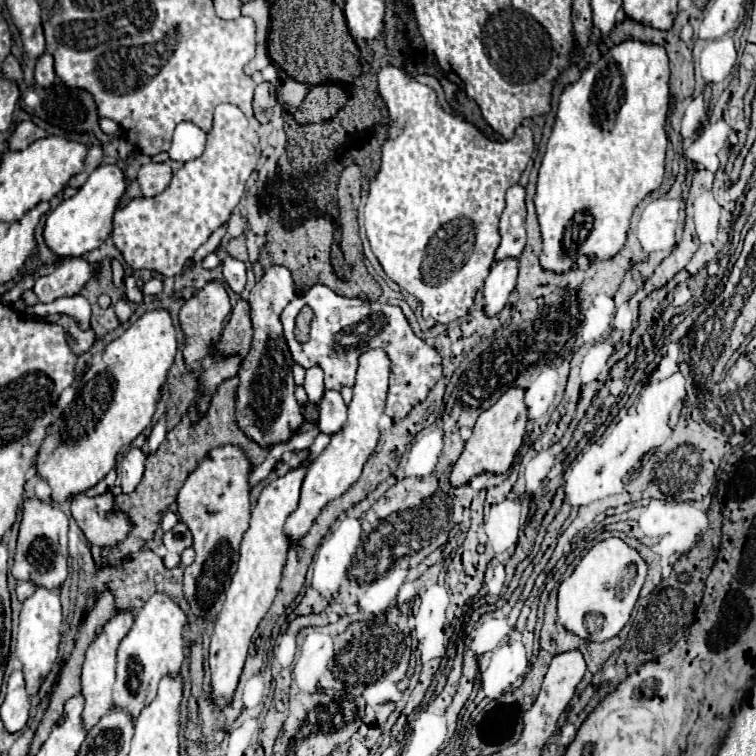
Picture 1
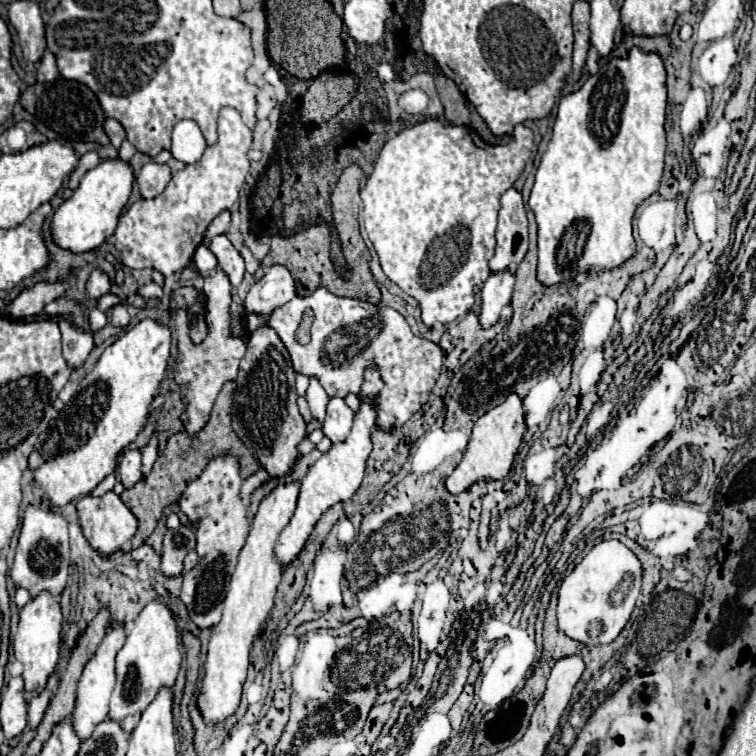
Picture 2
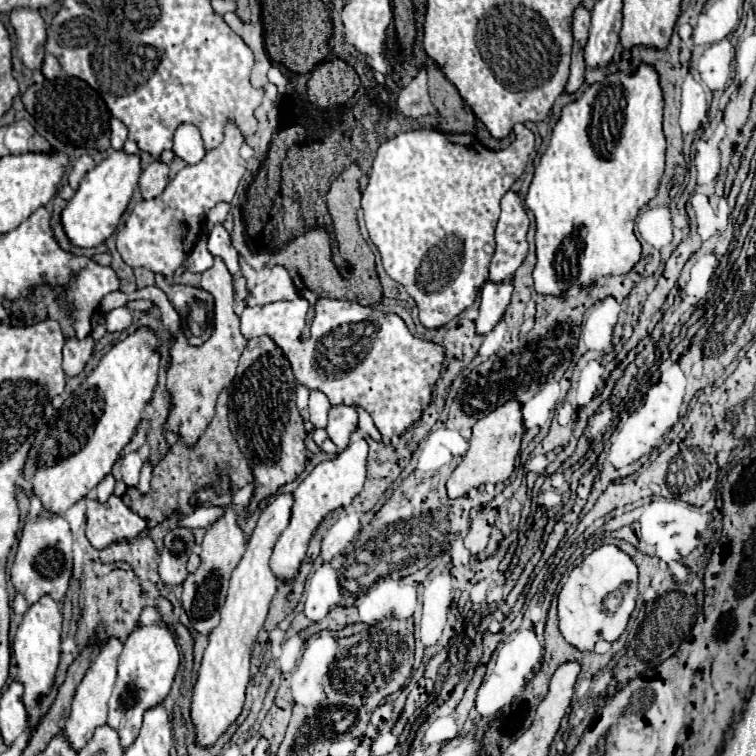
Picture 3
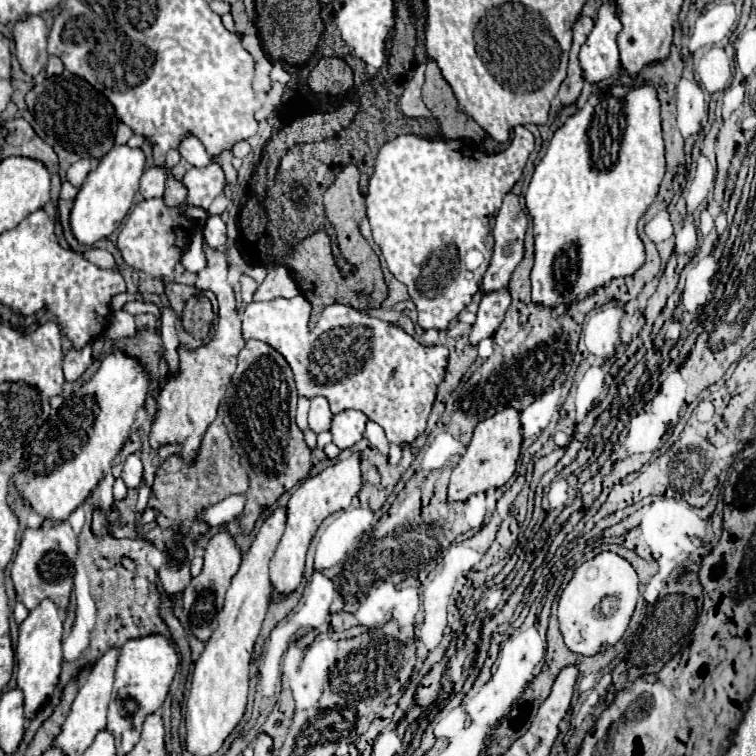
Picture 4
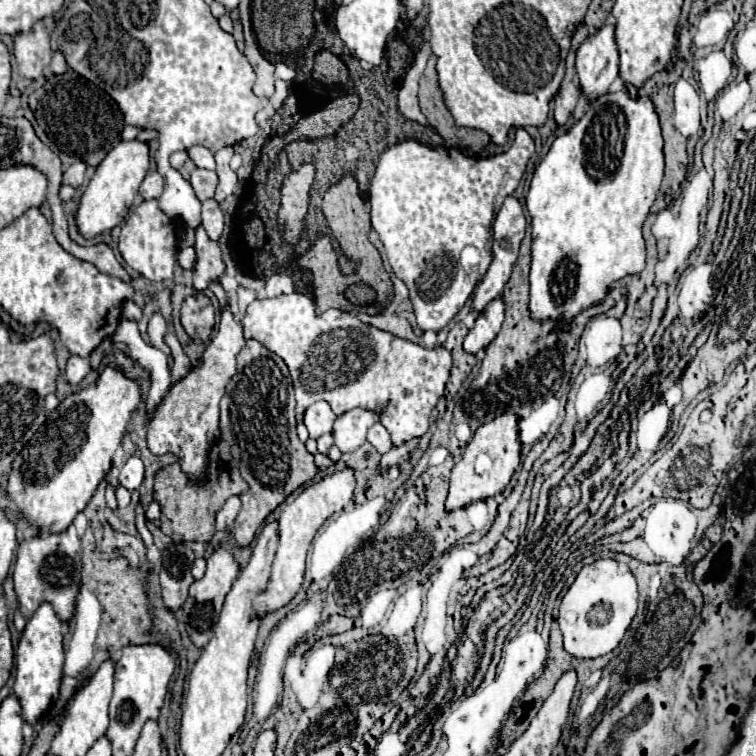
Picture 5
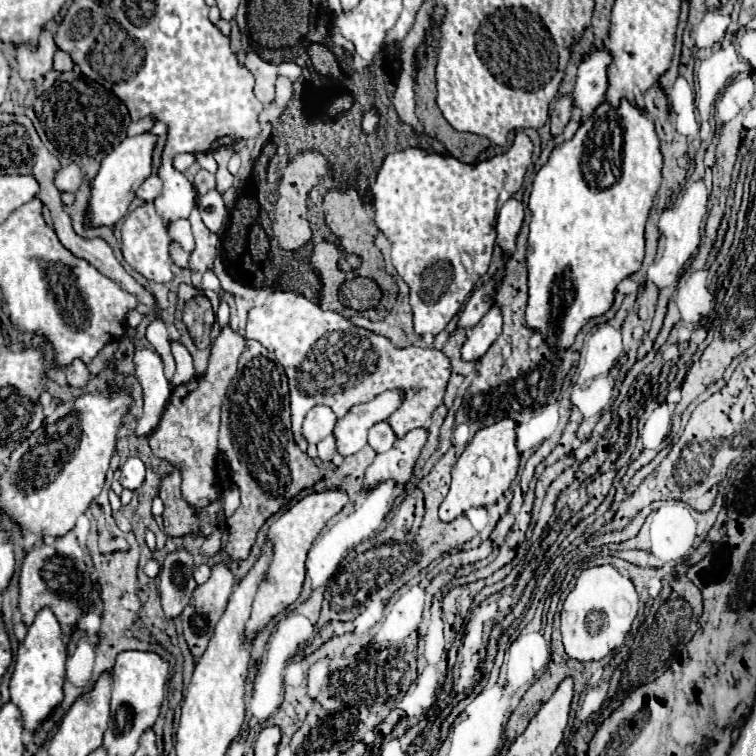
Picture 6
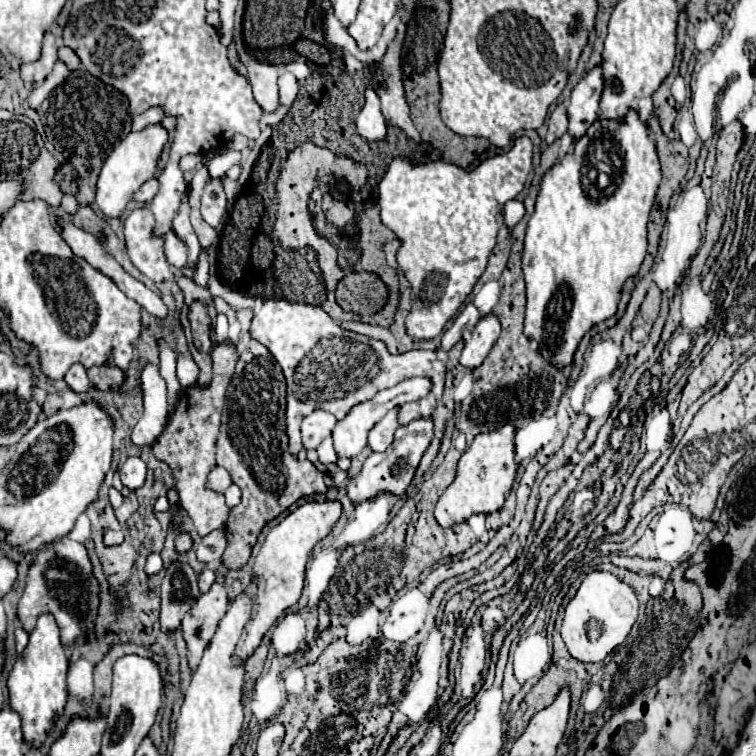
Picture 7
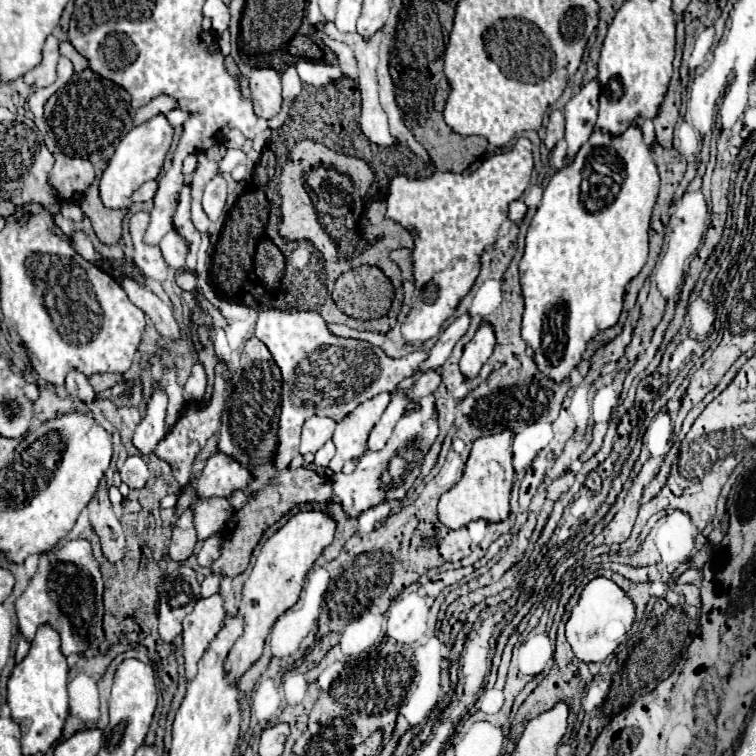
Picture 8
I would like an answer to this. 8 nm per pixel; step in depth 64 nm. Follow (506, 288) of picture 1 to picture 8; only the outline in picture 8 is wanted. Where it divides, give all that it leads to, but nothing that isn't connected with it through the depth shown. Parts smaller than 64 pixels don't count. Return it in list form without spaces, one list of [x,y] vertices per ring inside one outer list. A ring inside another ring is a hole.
[[[482,322],[474,338],[464,346],[464,354],[460,358],[460,370],[466,378],[474,378],[480,372],[482,364],[490,358],[494,344],[496,344],[494,326],[490,322]]]

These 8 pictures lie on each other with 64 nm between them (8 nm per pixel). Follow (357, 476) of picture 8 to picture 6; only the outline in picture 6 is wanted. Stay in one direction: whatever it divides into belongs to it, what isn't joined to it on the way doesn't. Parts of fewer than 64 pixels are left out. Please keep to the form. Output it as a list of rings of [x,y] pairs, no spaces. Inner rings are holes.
[[[422,428],[408,432],[402,440],[396,440],[388,452],[378,454],[376,460],[370,464],[364,476],[364,488],[376,488],[382,480],[388,478],[396,484],[406,484],[424,442],[426,430]]]

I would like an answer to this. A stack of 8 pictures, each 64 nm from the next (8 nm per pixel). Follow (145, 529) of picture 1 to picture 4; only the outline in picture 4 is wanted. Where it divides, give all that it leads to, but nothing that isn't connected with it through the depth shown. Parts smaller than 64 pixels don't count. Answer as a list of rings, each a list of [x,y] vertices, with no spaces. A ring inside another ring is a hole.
[[[218,408],[218,418],[210,424],[210,428],[206,430],[200,450],[194,458],[192,464],[186,464],[180,456],[180,452],[172,454],[166,462],[160,464],[160,468],[156,470],[156,478],[152,484],[152,494],[148,500],[148,508],[154,508],[158,512],[156,516],[156,524],[160,528],[172,528],[172,526],[180,526],[180,530],[188,536],[192,536],[194,540],[208,530],[206,524],[198,524],[194,522],[196,514],[232,494],[242,494],[248,490],[250,478],[246,474],[246,470],[240,464],[240,456],[236,454],[232,440],[226,432],[226,426],[222,422],[224,416],[224,408]]]

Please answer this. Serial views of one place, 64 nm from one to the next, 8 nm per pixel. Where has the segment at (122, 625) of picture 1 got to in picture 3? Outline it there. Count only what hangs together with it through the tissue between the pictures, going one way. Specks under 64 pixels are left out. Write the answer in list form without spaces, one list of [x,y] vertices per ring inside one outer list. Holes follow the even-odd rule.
[[[116,636],[108,638],[102,644],[96,660],[90,664],[90,668],[86,670],[86,674],[84,674],[84,678],[82,678],[78,690],[76,690],[76,696],[74,696],[74,702],[72,702],[72,712],[70,712],[70,718],[64,726],[64,732],[66,732],[74,750],[82,750],[82,746],[92,738],[94,730],[98,726],[106,724],[108,698],[110,698],[114,682],[116,682],[116,660],[118,660],[120,652],[122,652],[122,642]]]

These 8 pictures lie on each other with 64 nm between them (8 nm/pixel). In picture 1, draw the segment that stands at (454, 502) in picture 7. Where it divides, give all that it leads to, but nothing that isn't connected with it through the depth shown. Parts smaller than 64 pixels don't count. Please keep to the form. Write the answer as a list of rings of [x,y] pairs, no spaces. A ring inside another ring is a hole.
[[[508,388],[494,406],[490,406],[486,412],[480,414],[476,420],[476,426],[472,430],[472,436],[468,438],[458,462],[452,468],[450,474],[450,484],[452,486],[462,486],[470,482],[472,476],[482,474],[482,472],[494,472],[494,474],[504,474],[510,464],[514,462],[514,456],[524,440],[526,434],[526,422],[528,422],[528,408],[524,402],[524,390],[522,388]]]

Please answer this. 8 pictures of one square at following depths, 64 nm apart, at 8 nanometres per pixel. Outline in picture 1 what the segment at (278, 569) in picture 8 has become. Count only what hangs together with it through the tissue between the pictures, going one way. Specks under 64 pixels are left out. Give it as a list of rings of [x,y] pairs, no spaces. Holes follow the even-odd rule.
[[[372,348],[360,354],[358,358],[358,372],[356,372],[356,384],[352,386],[354,396],[348,404],[348,422],[342,430],[338,430],[330,444],[324,448],[324,452],[310,464],[306,478],[302,482],[302,494],[298,508],[288,516],[286,520],[286,534],[290,536],[290,546],[298,538],[302,538],[310,526],[314,524],[320,510],[334,498],[342,496],[362,474],[362,466],[374,452],[380,436],[378,422],[384,414],[386,406],[386,394],[388,394],[388,378],[390,378],[390,358],[382,348]]]

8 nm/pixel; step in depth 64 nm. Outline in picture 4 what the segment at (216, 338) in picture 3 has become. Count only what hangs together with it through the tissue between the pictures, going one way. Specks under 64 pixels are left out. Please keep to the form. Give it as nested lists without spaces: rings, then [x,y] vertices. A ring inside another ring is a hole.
[[[206,248],[206,258],[208,264],[202,272],[198,272],[196,288],[212,290],[220,302],[220,312],[218,312],[218,326],[208,344],[196,350],[184,350],[178,348],[178,370],[176,374],[170,374],[166,380],[164,388],[160,390],[160,400],[158,400],[158,414],[152,422],[152,432],[150,432],[150,446],[158,448],[168,442],[176,442],[182,446],[180,454],[186,462],[192,462],[196,456],[196,450],[200,446],[202,434],[206,428],[212,424],[216,418],[216,410],[220,400],[226,394],[226,388],[232,380],[232,374],[236,370],[236,360],[240,350],[244,348],[244,338],[240,332],[240,314],[236,310],[236,300],[234,300],[234,288],[228,284],[228,260],[226,254],[214,252]]]

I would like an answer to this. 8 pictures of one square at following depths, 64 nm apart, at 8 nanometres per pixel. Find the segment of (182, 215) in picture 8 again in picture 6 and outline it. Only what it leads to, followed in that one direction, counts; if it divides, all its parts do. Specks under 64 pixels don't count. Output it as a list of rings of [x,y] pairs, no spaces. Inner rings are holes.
[[[176,220],[176,222],[170,222],[168,228],[170,228],[172,240],[176,240],[186,252],[192,252],[192,250],[194,250],[194,236],[192,236],[190,222],[188,222],[188,220]]]

